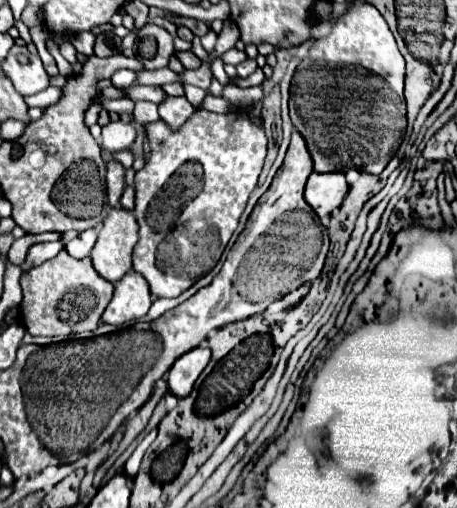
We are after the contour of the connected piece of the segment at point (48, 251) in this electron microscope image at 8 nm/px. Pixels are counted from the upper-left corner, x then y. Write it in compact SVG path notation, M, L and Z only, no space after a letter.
M55 241L55 243L37 243L37 245L33 245L33 247L29 249L27 259L25 259L25 263L21 265L21 269L27 271L27 267L35 267L37 263L43 263L43 261L51 259L51 257L57 255L63 247L65 247L65 245L63 245L61 241Z

